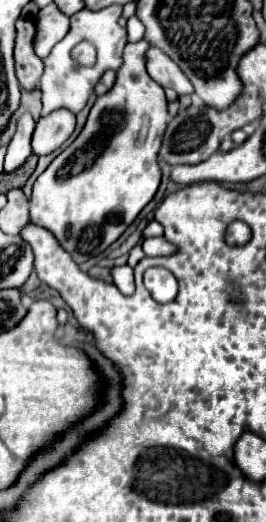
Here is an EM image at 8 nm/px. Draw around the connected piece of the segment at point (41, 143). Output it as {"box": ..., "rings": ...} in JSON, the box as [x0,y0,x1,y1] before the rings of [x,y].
{"box":[33,109,75,155],"rings":[[[57,109],[41,117],[33,131],[33,153],[49,155],[59,149],[75,129],[75,115],[69,109]]]}

